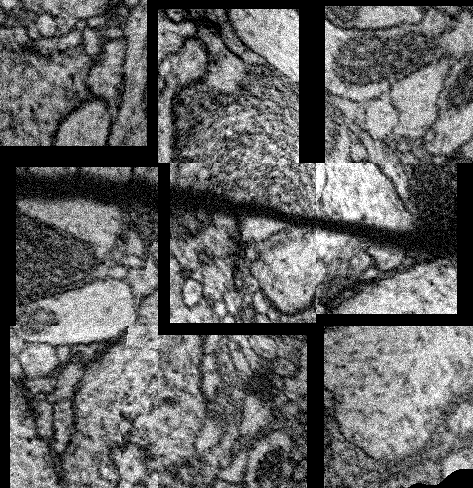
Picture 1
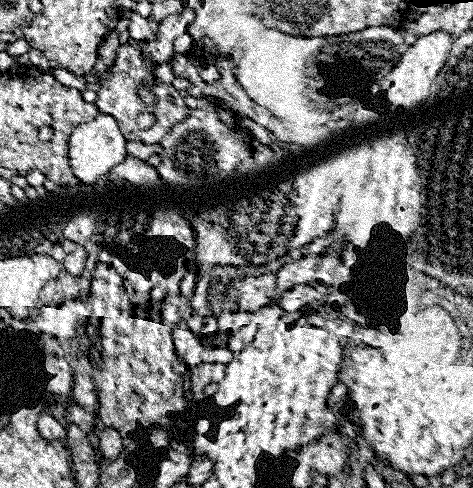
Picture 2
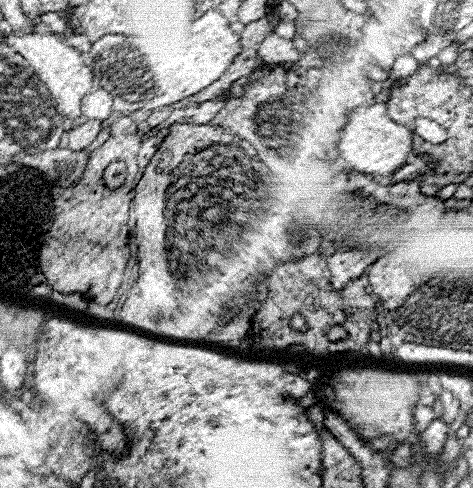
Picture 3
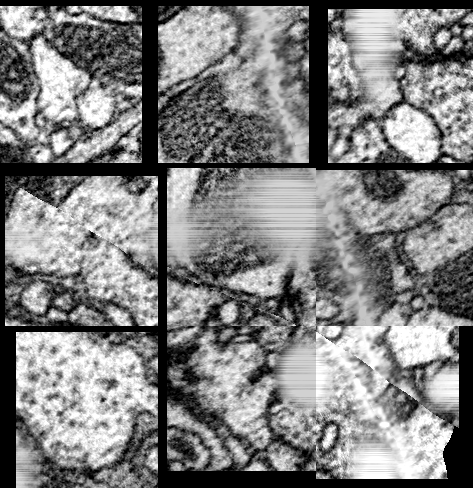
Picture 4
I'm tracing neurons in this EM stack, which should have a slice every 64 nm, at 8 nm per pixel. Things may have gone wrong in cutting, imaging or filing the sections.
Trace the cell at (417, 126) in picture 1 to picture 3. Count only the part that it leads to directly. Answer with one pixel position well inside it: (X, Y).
(68, 81)

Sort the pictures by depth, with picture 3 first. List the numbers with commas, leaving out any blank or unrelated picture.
3, 2, 4, 1

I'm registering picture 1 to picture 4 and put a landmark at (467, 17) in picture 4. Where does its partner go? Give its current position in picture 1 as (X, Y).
(18, 3)

